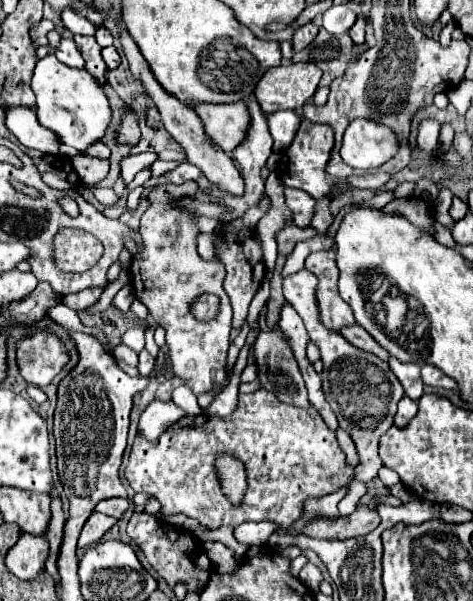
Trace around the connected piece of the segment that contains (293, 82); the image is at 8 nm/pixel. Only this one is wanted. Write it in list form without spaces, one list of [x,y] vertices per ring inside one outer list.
[[[290,64],[266,70],[256,84],[256,98],[264,114],[302,108],[316,92],[322,72],[314,64]]]

